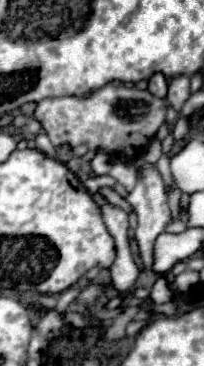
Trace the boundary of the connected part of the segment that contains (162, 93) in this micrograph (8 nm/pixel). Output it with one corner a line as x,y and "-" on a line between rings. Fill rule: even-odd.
154,74
150,80
148,80
148,92
158,96
158,98
166,98
168,94
168,80
164,74

